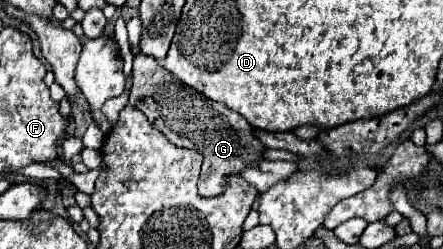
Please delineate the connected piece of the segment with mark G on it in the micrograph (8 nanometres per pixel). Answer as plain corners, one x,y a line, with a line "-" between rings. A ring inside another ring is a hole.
137,54
133,62
133,88
129,92
129,104
141,110
147,120
169,138
171,144
203,154
199,176
199,194
203,198
221,196
231,176
241,176
245,168
265,160
265,144
255,136
255,128
241,118
241,114
225,104
197,94
197,90
189,86
181,86
181,82
177,82
159,60
145,54

